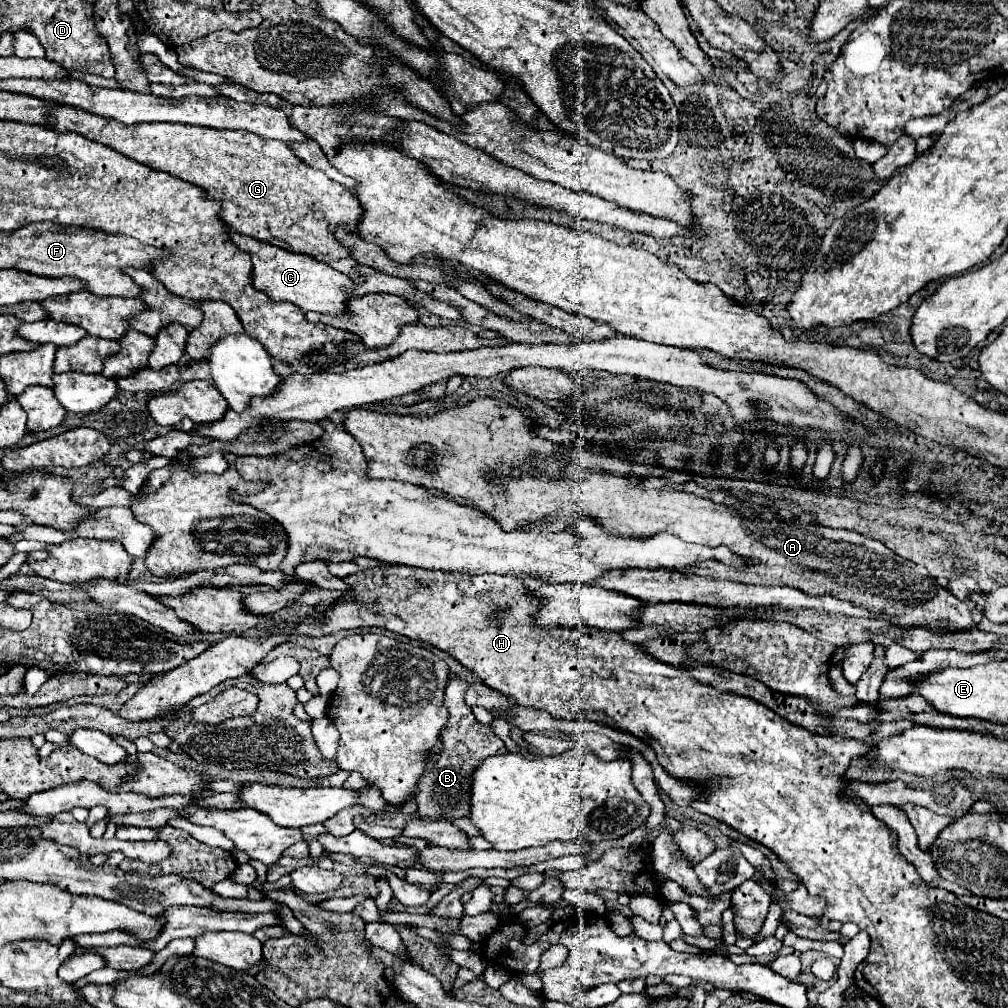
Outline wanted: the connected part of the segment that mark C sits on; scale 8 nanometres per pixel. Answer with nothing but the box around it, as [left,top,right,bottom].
[225,227,353,317]

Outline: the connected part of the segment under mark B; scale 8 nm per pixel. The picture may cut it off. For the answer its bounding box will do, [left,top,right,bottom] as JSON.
[415,677,505,821]

